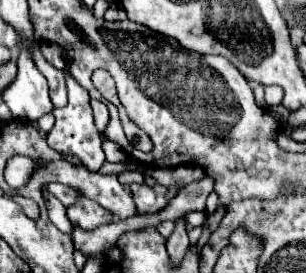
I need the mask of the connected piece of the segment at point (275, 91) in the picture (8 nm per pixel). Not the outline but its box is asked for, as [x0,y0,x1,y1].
[264,86,284,106]

